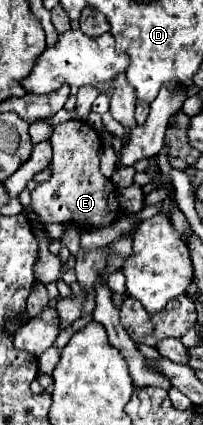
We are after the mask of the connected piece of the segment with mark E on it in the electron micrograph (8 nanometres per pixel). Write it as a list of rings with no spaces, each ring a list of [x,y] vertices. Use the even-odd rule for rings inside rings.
[[[66,120],[52,128],[52,136],[48,138],[52,146],[52,162],[50,162],[50,178],[46,182],[36,184],[32,192],[32,210],[40,216],[40,222],[60,222],[60,224],[84,224],[84,226],[104,226],[114,222],[120,216],[118,210],[118,198],[114,186],[110,186],[110,180],[102,176],[98,166],[98,156],[102,148],[102,140],[96,130],[92,130],[82,120]]]

